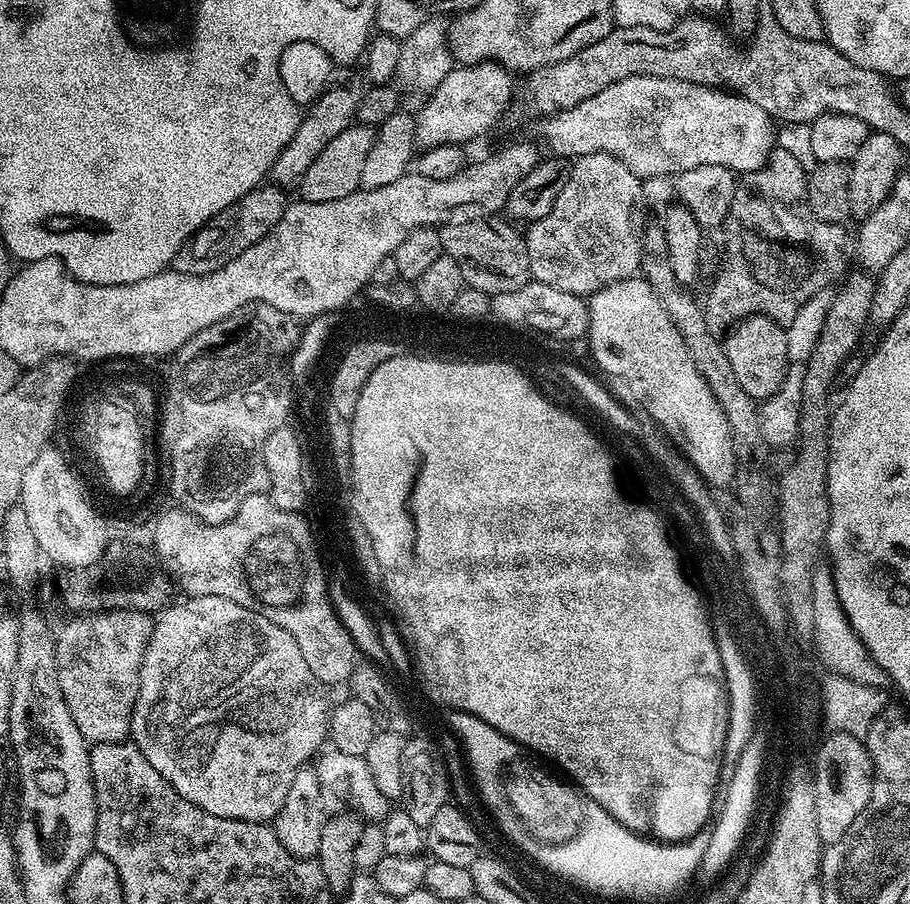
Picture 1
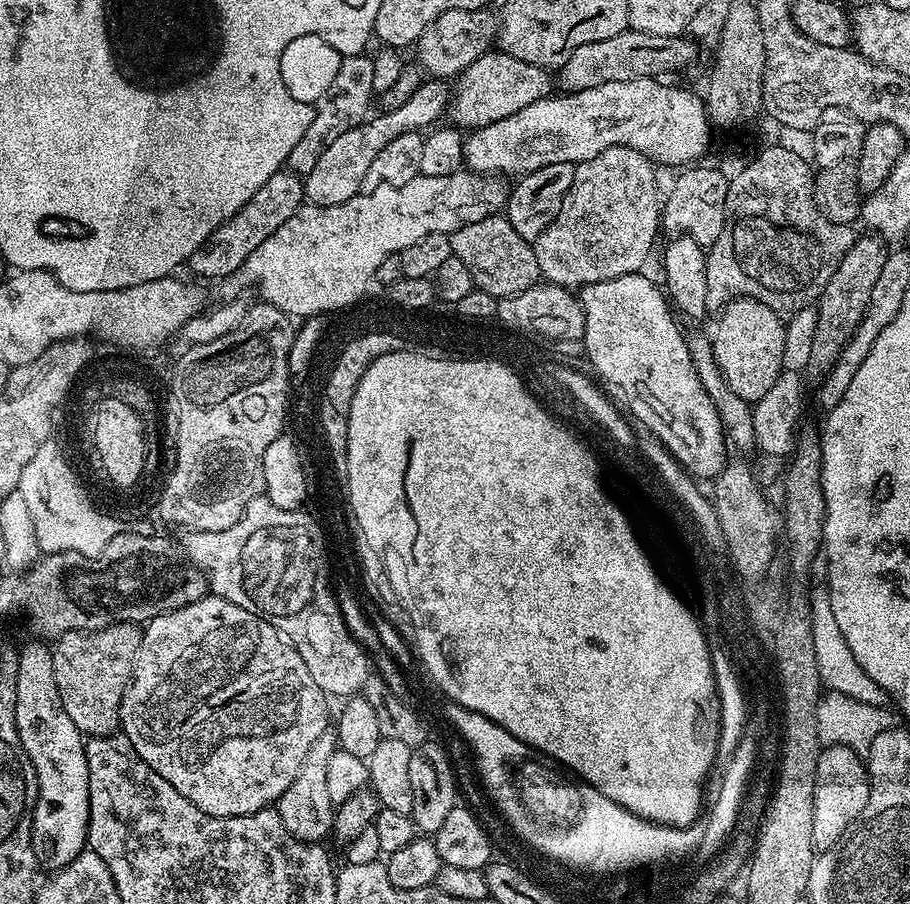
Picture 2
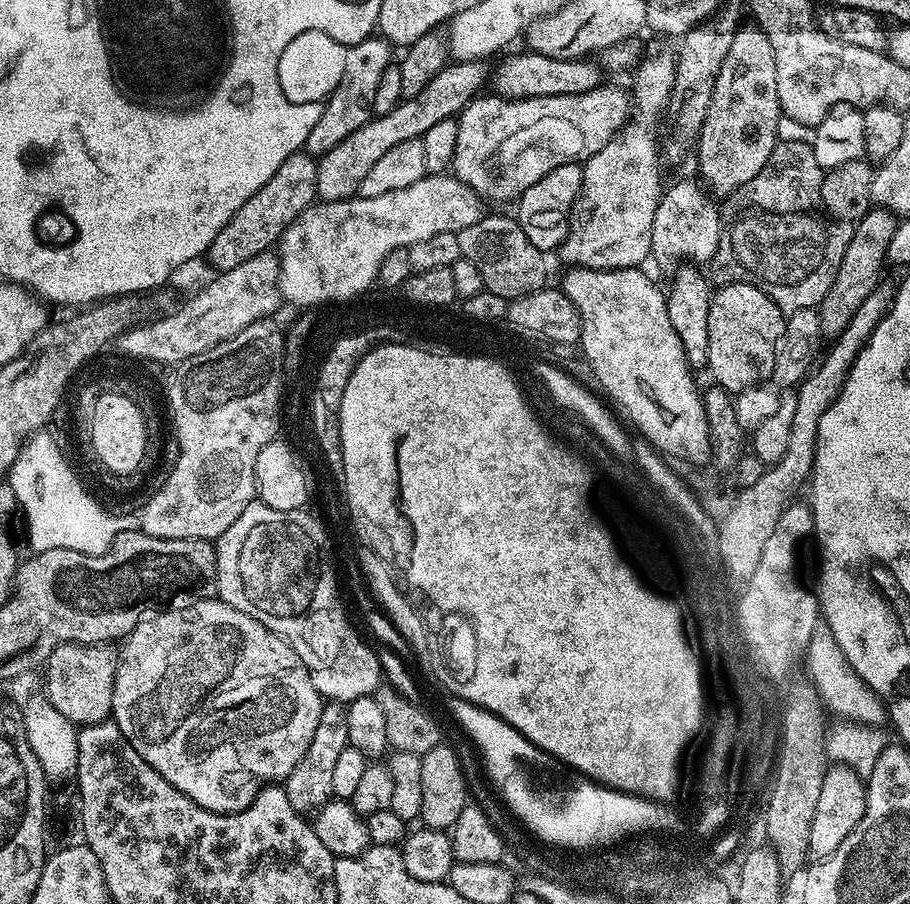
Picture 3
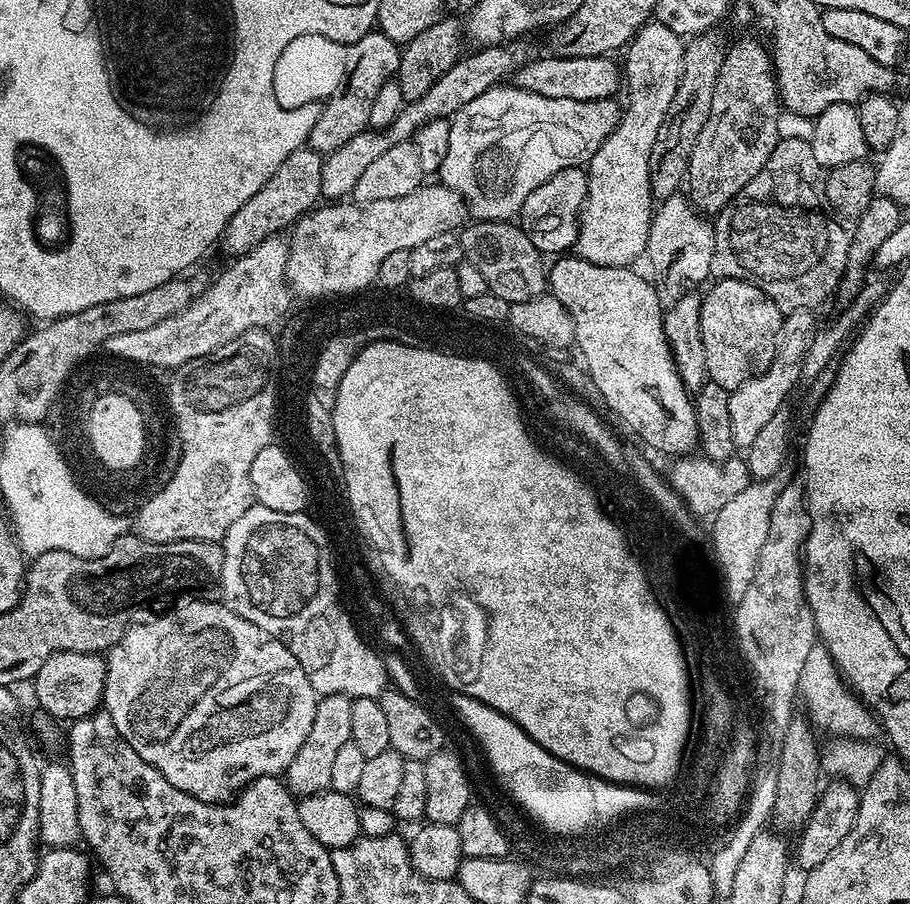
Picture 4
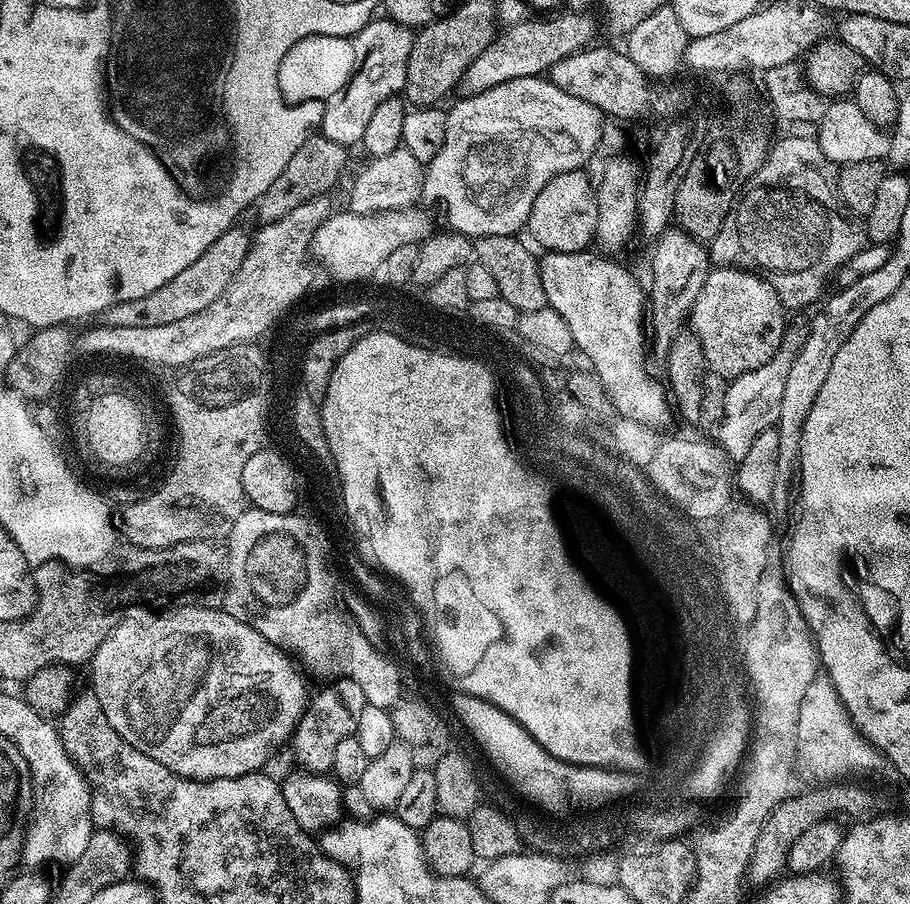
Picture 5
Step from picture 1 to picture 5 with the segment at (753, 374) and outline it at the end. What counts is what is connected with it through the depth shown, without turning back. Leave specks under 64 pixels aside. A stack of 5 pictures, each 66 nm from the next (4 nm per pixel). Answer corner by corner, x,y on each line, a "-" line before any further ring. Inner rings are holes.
713,267
690,311
691,322
691,331
695,332
698,342
702,342
702,354
709,369
718,373
723,380
731,382
742,374
750,374
750,370
758,370
758,366
766,366
766,362
774,358
784,337
786,309
776,291
762,277
753,272
743,272
740,268

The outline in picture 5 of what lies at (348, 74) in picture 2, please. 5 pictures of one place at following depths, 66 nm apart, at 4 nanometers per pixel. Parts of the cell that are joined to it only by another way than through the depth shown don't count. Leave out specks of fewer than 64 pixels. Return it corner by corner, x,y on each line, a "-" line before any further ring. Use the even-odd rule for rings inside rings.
391,18
371,19
362,31
356,33
352,40
355,71
344,88
324,104
319,131
327,140
345,146
359,145
378,102
386,102
386,98
403,93
406,86
406,62
410,62
413,35
413,29

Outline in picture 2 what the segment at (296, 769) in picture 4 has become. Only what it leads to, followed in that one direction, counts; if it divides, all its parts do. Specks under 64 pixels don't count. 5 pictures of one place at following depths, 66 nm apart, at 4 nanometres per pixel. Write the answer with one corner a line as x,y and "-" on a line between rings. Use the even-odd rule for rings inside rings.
329,726
322,734
318,734
318,739
314,742
314,746
310,746
310,750
306,750
306,758
302,758
302,766
298,770
298,774
294,778
294,782
290,782
290,786
286,786
286,790
281,794
278,801
278,811
280,813
280,817
282,818
282,822
286,826
286,830
290,830
290,834
294,838
298,838
299,840
304,840
307,844
314,844
320,841
323,841
323,836
326,837
332,831
332,817
334,815
334,805
332,803
332,799
330,798
330,793
328,792
327,779
326,779
326,766
330,763
330,758
335,754
338,750
338,741
336,738
336,729
335,727

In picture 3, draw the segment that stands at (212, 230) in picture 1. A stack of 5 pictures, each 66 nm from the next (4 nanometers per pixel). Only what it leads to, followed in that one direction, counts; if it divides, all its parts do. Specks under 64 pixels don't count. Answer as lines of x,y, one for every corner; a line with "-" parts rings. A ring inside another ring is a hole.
298,151
286,158
286,162
278,166
274,178
270,178
270,182
266,182
266,186
262,186
262,190
258,190
258,194
254,194
254,198
250,198
246,206
242,206
242,210
238,210
238,214
234,214
234,218
230,218
226,226
222,226
222,230
218,230
218,238
210,242
206,260
216,267
217,273
234,270
234,266
242,266
242,262
269,251
279,241
281,234
296,221
298,214
307,210
316,199
316,160
303,151

